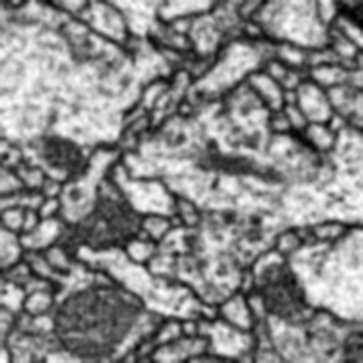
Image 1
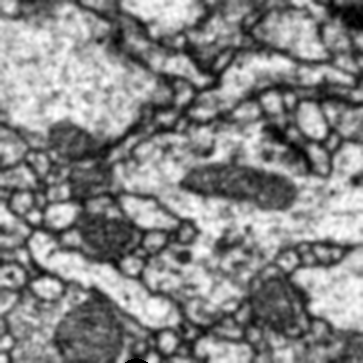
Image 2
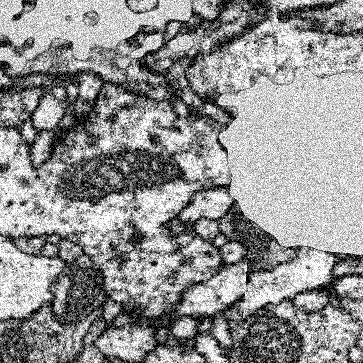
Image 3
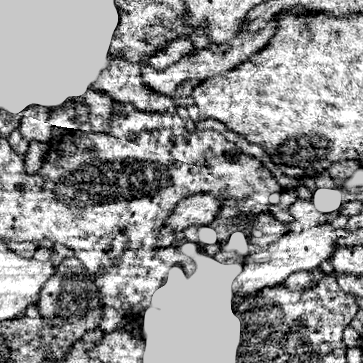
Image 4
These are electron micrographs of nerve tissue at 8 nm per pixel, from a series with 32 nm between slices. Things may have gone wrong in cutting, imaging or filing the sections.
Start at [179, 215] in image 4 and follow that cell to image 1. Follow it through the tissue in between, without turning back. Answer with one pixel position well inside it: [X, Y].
[150, 198]

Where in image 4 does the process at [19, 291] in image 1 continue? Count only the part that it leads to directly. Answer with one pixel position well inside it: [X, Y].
[355, 261]

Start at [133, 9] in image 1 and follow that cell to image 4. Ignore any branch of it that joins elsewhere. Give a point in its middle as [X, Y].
[218, 8]

